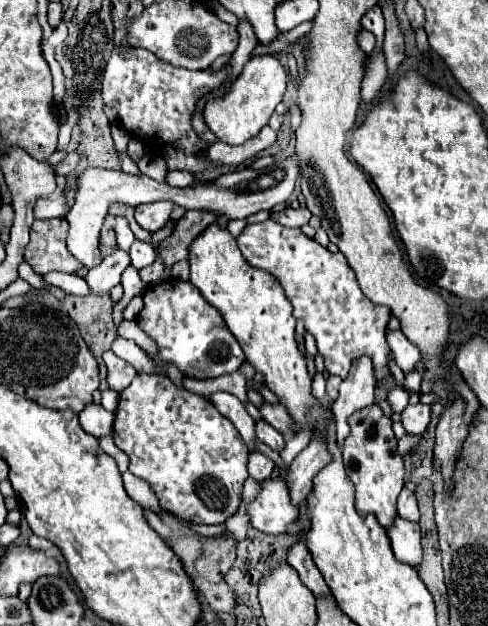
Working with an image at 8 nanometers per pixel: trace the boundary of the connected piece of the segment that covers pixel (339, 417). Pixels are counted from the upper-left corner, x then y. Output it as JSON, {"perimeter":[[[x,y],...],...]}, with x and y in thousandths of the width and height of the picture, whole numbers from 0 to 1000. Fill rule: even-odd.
{"perimeter":[[[742,567],[721,580],[713,602],[697,612],[697,634],[680,647],[693,688],[693,711],[701,711],[701,704],[717,692],[713,666],[725,657],[766,644],[766,621],[770,621],[770,593],[762,573]]]}

